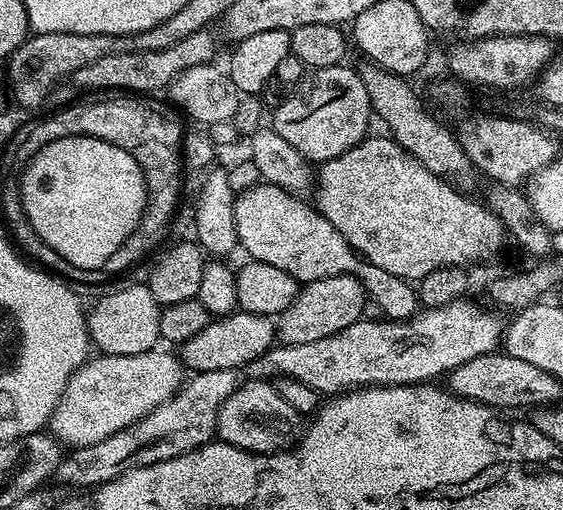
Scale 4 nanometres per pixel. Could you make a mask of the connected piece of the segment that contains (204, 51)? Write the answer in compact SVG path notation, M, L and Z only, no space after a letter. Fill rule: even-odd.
M209 28L201 29L160 51L132 51L104 55L104 59L96 59L96 63L88 63L88 67L80 67L80 71L74 73L73 84L92 89L88 91L125 91L133 95L157 94L154 93L157 89L165 90L188 68L209 65L215 60L214 52L217 51L218 45L210 32Z

